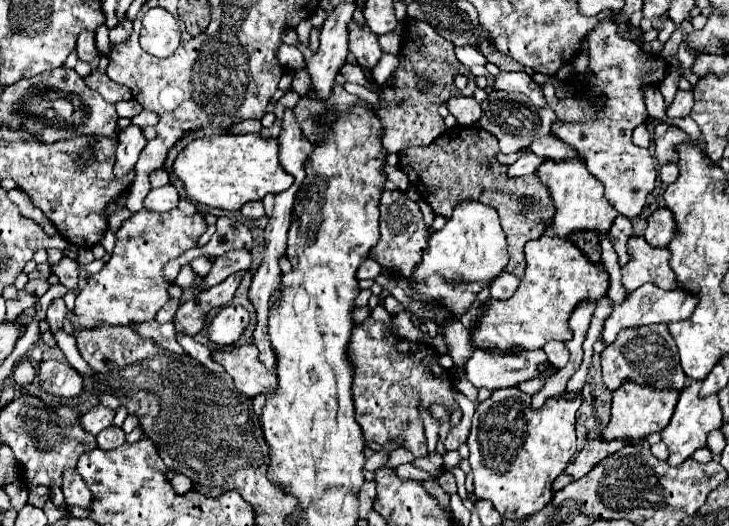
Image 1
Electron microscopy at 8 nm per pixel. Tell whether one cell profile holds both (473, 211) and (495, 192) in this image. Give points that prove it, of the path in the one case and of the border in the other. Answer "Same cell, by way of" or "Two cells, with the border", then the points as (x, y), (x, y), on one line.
Two cells, with the border (448, 219), (451, 217), (453, 208), (463, 200), (478, 200), (492, 206), (499, 215), (500, 223), (508, 242), (509, 261), (504, 271)

